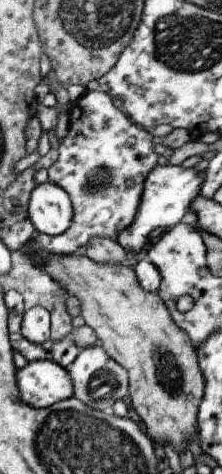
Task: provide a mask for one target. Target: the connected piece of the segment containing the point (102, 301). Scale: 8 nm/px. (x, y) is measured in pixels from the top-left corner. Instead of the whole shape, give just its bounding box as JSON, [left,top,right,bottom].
[38,255,205,452]

